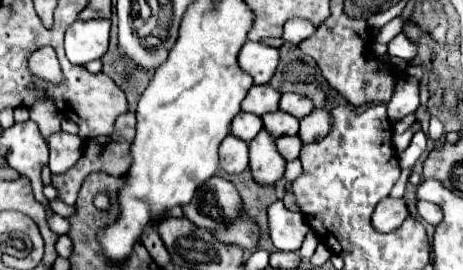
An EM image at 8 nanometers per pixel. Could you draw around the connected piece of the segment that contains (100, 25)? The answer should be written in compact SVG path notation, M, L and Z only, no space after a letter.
M76 20L66 30L66 56L72 64L86 64L102 58L108 50L110 20Z

